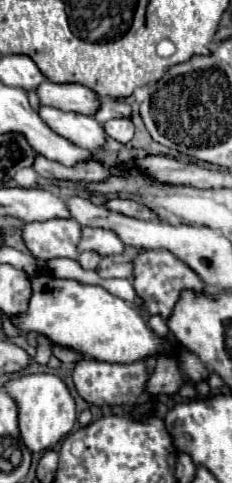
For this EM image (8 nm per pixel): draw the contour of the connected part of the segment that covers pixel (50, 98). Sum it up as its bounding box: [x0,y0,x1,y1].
[37,81,99,115]

